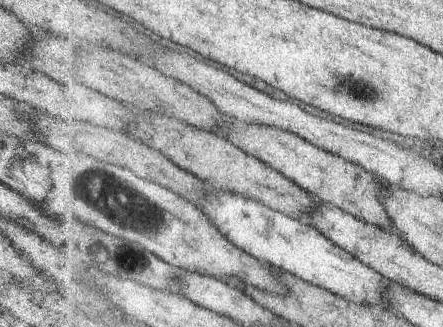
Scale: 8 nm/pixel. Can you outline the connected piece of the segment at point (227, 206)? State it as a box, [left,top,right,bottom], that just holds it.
[201,191,389,305]

